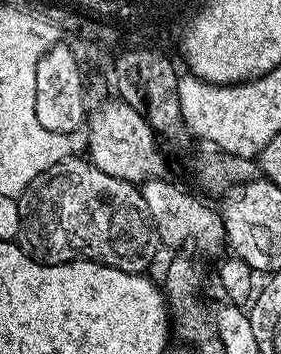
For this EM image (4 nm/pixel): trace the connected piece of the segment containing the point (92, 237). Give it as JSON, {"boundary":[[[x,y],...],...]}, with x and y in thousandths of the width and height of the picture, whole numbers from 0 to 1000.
{"boundary":[[[249,446],[217,452],[196,469],[153,480],[103,514],[82,537],[60,579],[75,619],[68,686],[96,720],[142,746],[246,746],[260,734],[335,734],[345,746],[377,746],[434,768],[512,771],[516,757],[544,746],[559,723],[566,681],[537,593],[509,571],[498,528],[456,520],[445,508],[395,503],[367,492],[313,449]]]}

